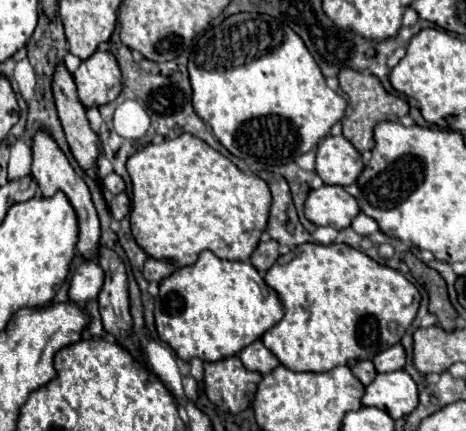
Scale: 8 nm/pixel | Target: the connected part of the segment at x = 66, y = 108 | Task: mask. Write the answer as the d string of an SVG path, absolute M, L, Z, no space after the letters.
M62 63L60 67L56 67L52 77L52 95L74 159L90 177L98 177L96 175L96 157L100 153L96 145L98 135L90 129L90 123L86 119L86 109L80 105L76 95L76 85L72 81L72 75Z

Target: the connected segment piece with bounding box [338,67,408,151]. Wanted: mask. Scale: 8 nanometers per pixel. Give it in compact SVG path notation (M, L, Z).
M344 67L344 71L340 71L340 75L338 75L338 81L340 81L340 89L348 95L348 111L342 119L342 133L358 151L368 151L374 147L372 129L378 121L400 121L408 113L406 99L386 93L384 87L380 85L378 77L374 77L374 75Z

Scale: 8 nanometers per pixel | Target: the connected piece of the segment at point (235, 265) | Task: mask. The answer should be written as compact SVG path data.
M204 251L194 265L182 267L170 277L162 279L158 301L154 307L158 337L168 343L184 361L190 361L194 357L202 361L220 361L238 355L244 347L248 347L248 343L254 343L270 327L274 327L282 319L282 315L284 311L276 291L264 283L262 275L250 263L224 261L218 259L212 251Z

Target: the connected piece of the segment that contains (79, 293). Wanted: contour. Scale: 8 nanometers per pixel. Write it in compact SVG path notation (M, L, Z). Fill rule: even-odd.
M86 261L74 271L74 275L70 279L68 297L74 303L88 303L98 297L102 283L104 283L104 273L102 273L100 265L94 261L92 263Z

